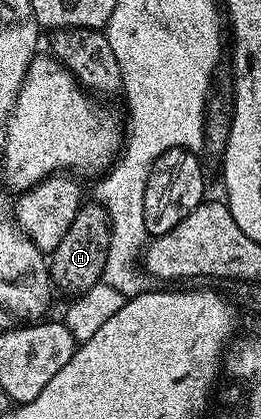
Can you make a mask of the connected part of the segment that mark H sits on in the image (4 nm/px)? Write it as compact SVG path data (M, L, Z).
M94 200L84 201L77 216L73 216L73 224L69 224L69 232L49 254L51 281L56 291L64 290L68 296L83 294L103 281L105 272L105 256L109 256L109 236L111 221L105 208Z

